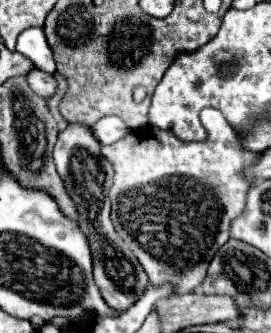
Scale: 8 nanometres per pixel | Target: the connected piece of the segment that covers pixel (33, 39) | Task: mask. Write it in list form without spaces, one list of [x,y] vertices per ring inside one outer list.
[[[27,28],[25,32],[21,32],[17,38],[17,52],[33,60],[39,70],[55,74],[55,62],[51,56],[51,48],[45,40],[43,28]]]

